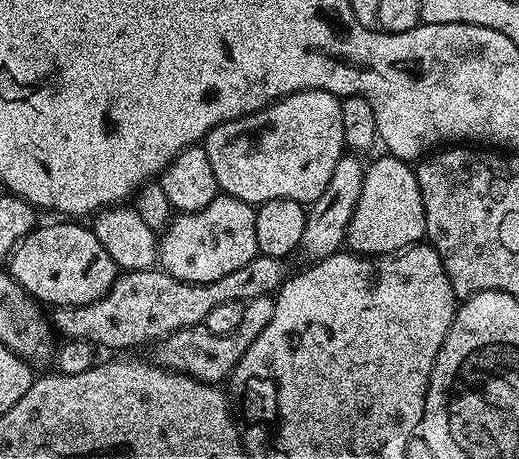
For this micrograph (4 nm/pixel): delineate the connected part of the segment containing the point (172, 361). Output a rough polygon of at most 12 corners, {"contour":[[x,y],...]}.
{"contour":[[271,296],[247,302],[233,333],[203,324],[159,342],[155,364],[195,381],[231,378],[262,335]]}

